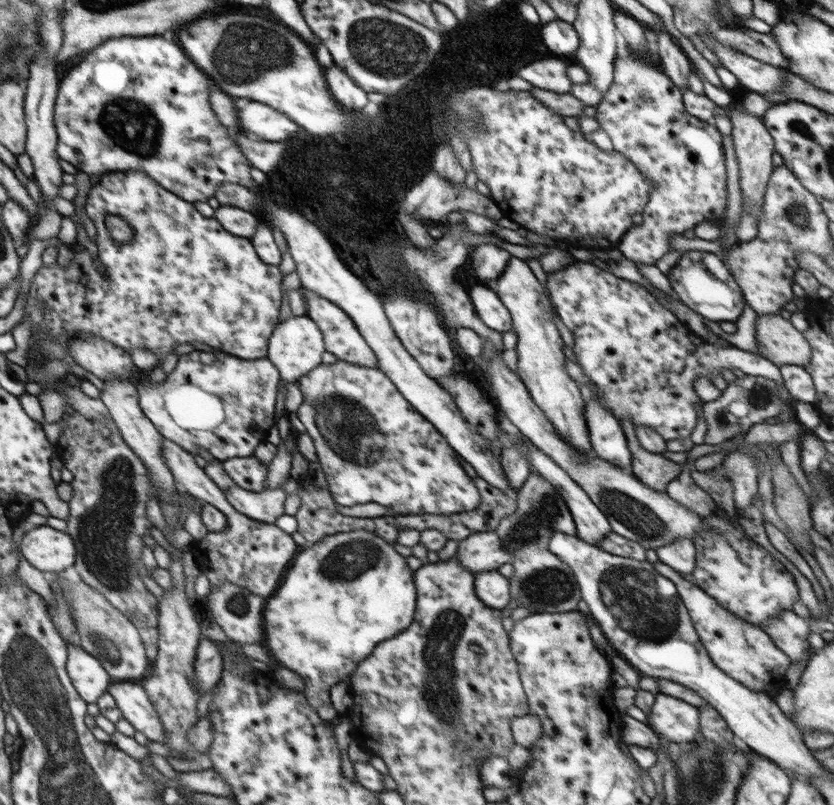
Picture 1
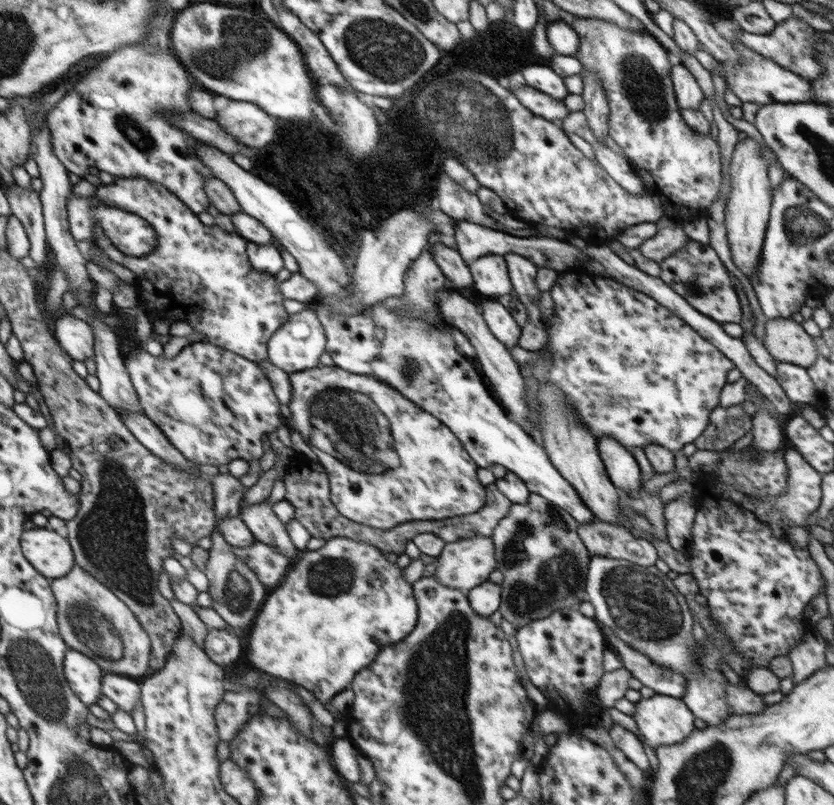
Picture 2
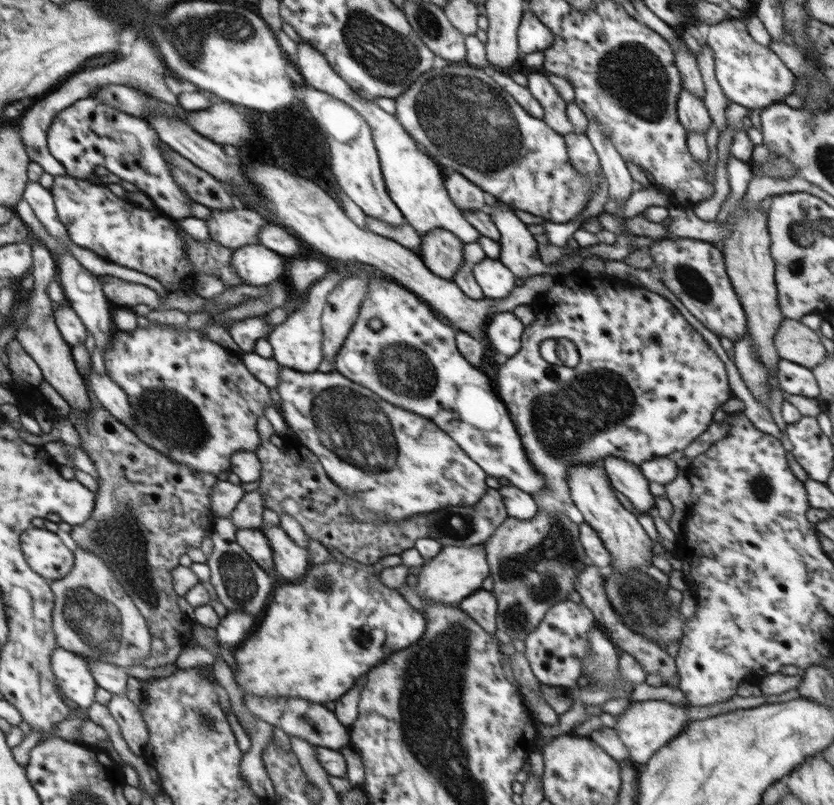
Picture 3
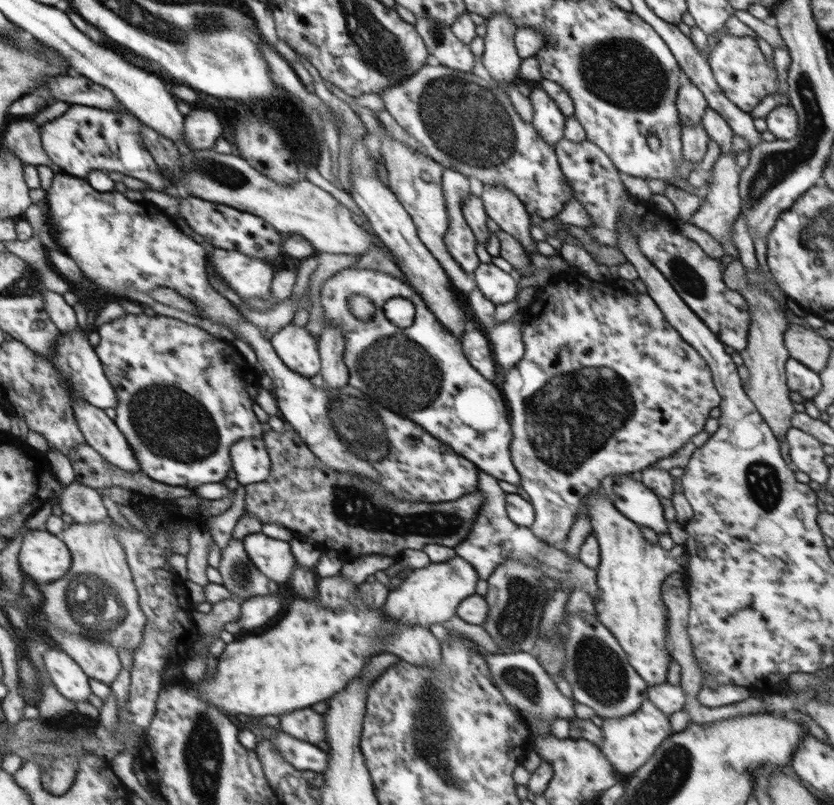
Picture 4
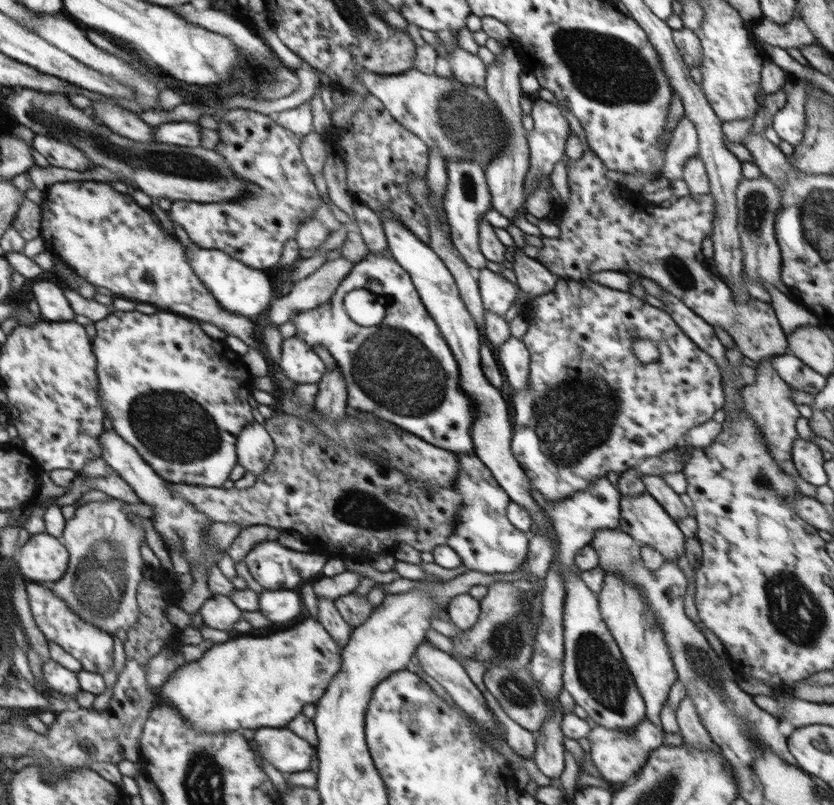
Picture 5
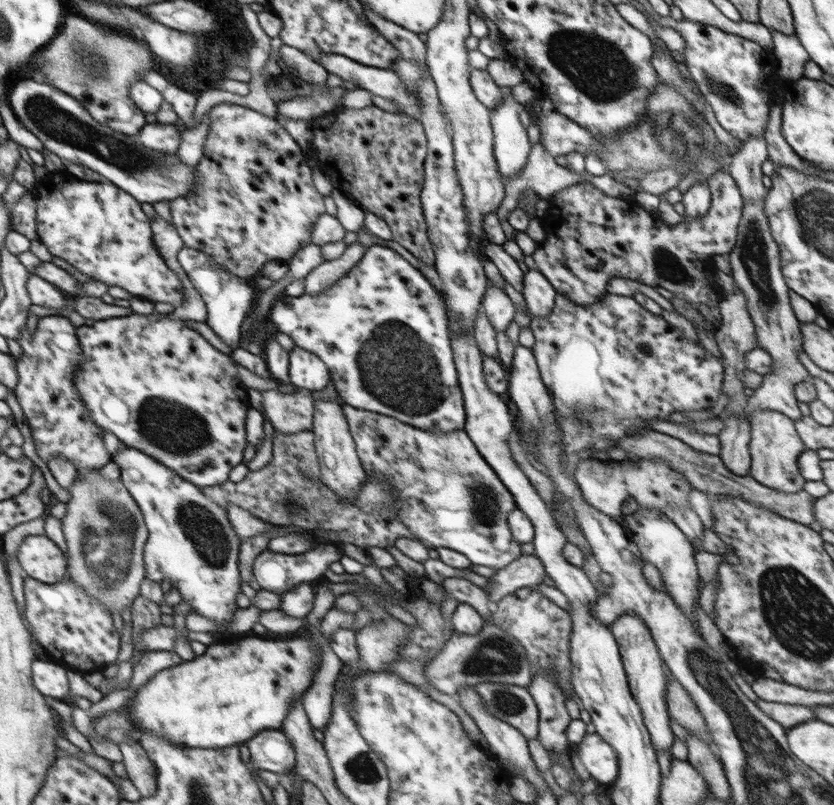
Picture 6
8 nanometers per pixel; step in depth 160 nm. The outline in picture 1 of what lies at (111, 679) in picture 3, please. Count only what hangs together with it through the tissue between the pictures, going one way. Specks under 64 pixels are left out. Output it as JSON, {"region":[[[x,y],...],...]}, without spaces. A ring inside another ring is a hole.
{"region":[[[114,681],[108,690],[118,708],[137,731],[143,732],[148,740],[161,742],[167,746],[166,733],[158,713],[149,701],[140,681]]]}

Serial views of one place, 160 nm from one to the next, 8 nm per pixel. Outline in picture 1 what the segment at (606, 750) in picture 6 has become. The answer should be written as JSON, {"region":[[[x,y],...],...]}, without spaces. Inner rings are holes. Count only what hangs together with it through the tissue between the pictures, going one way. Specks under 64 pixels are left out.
{"region":[[[658,692],[655,694],[654,704],[647,714],[647,725],[658,734],[665,736],[670,743],[685,744],[695,740],[694,738],[696,738],[696,734],[700,730],[700,716],[698,709],[690,703]]]}

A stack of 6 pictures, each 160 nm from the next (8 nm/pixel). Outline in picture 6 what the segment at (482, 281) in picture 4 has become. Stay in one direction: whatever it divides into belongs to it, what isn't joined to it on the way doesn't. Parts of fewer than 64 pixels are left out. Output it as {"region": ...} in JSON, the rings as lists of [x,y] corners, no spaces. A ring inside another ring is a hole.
{"region":[[[489,282],[486,294],[481,300],[481,308],[484,309],[486,318],[498,333],[505,332],[513,321],[516,305],[512,303],[504,289]]]}

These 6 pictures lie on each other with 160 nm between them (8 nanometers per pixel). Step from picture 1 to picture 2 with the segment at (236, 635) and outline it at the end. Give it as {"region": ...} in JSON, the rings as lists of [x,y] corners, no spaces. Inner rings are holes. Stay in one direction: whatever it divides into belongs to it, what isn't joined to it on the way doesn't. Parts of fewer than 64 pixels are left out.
{"region":[[[215,528],[211,533],[212,548],[210,548],[210,559],[206,564],[205,574],[210,581],[208,594],[212,598],[212,610],[216,610],[220,614],[220,618],[224,619],[230,626],[243,630],[252,626],[253,620],[259,614],[264,602],[267,598],[266,588],[260,584],[258,576],[246,568],[246,564],[242,560],[238,560],[238,556],[232,554],[232,546],[226,542],[224,536]]]}

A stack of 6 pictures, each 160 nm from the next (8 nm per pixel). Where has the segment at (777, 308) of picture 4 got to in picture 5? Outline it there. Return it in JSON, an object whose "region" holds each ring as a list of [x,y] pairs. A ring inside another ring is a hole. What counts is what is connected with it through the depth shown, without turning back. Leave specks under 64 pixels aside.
{"region":[[[774,355],[757,362],[760,367],[758,367],[757,370],[758,378],[756,379],[756,383],[752,385],[744,384],[742,387],[741,394],[743,396],[745,412],[749,414],[749,417],[753,419],[755,424],[758,424],[757,427],[764,437],[765,445],[768,447],[774,462],[777,462],[777,465],[794,479],[797,489],[802,495],[815,498],[816,486],[806,482],[799,475],[792,460],[791,450],[794,441],[800,437],[796,430],[796,423],[801,416],[798,409],[796,409],[796,403],[792,401],[787,382],[784,382],[784,380],[775,373],[774,367],[770,363],[772,358],[774,358]]]}

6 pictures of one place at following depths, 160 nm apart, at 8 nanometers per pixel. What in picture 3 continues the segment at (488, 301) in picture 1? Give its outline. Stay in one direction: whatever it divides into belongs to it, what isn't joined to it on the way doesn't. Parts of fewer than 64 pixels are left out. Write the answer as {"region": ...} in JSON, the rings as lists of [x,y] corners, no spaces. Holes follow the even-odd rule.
{"region":[[[499,311],[490,315],[485,325],[490,345],[507,359],[514,356],[521,348],[524,324],[510,311]]]}

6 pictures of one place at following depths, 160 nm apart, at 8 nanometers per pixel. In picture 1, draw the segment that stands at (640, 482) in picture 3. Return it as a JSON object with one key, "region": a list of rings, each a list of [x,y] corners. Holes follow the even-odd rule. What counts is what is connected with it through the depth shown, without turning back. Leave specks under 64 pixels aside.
{"region":[[[585,398],[585,419],[593,452],[614,466],[630,470],[632,454],[618,420],[605,406],[592,398]]]}

